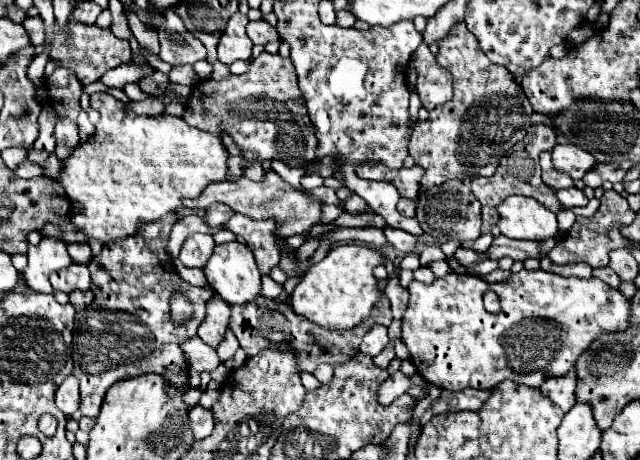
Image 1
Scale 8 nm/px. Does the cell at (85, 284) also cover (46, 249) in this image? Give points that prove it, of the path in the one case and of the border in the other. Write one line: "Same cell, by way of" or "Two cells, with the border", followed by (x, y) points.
Two cells, with the border (54, 291), (50, 283), (50, 277), (55, 272), (64, 271), (65, 268), (69, 268), (69, 266), (71, 266), (71, 264), (74, 263)

